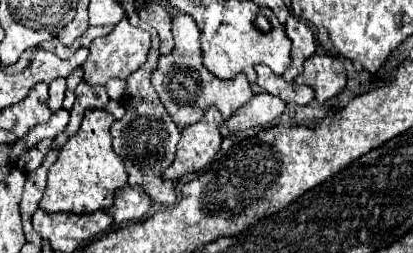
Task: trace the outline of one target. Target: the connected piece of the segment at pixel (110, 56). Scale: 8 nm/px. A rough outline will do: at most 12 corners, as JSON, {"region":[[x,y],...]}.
{"region":[[122,19],[90,45],[92,87],[126,79],[148,57],[146,31]]}

